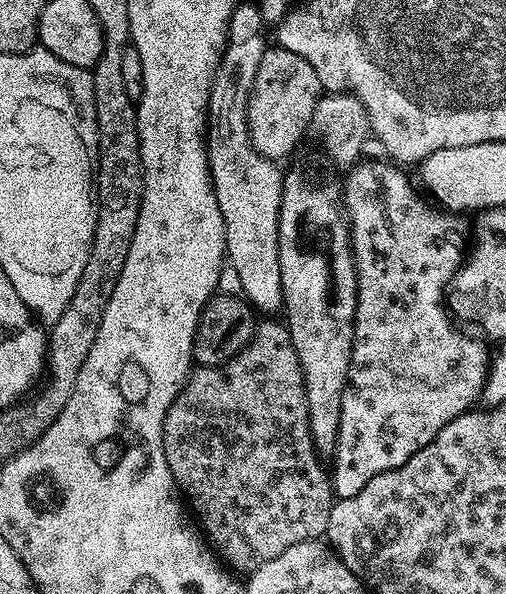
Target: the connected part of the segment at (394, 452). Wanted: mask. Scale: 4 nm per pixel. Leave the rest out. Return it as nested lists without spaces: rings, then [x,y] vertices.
[[[391,161],[363,162],[356,162],[346,172],[347,180],[341,183],[341,202],[351,229],[351,251],[355,254],[359,288],[351,368],[347,370],[341,425],[333,452],[335,471],[333,467],[329,475],[336,500],[361,493],[377,473],[405,465],[405,461],[425,449],[449,421],[472,410],[480,402],[489,370],[489,351],[487,355],[477,340],[462,335],[451,324],[452,316],[445,306],[445,292],[465,258],[463,223],[459,220],[462,218],[423,207],[415,196],[416,184],[413,179],[411,184],[402,166]]]

